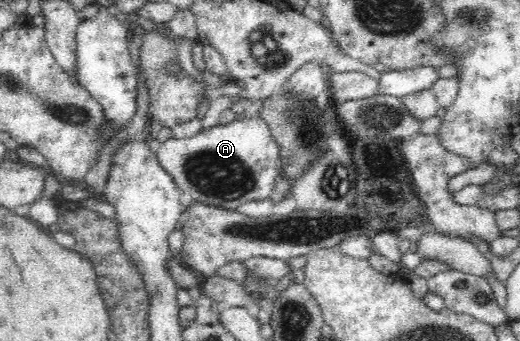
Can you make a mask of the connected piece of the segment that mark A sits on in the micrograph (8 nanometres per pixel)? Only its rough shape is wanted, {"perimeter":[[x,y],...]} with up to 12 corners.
{"perimeter":[[258,117],[172,137],[161,167],[193,201],[267,199],[280,147]]}

